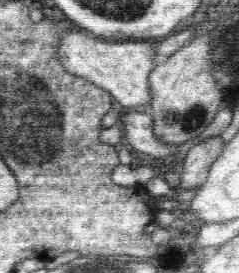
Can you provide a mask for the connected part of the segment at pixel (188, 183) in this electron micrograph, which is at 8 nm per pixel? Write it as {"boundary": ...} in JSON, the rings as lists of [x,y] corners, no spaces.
{"boundary":[[[220,136],[199,141],[191,146],[183,160],[183,172],[180,173],[180,187],[183,190],[195,190],[205,184],[211,165],[219,158],[223,150]]]}

